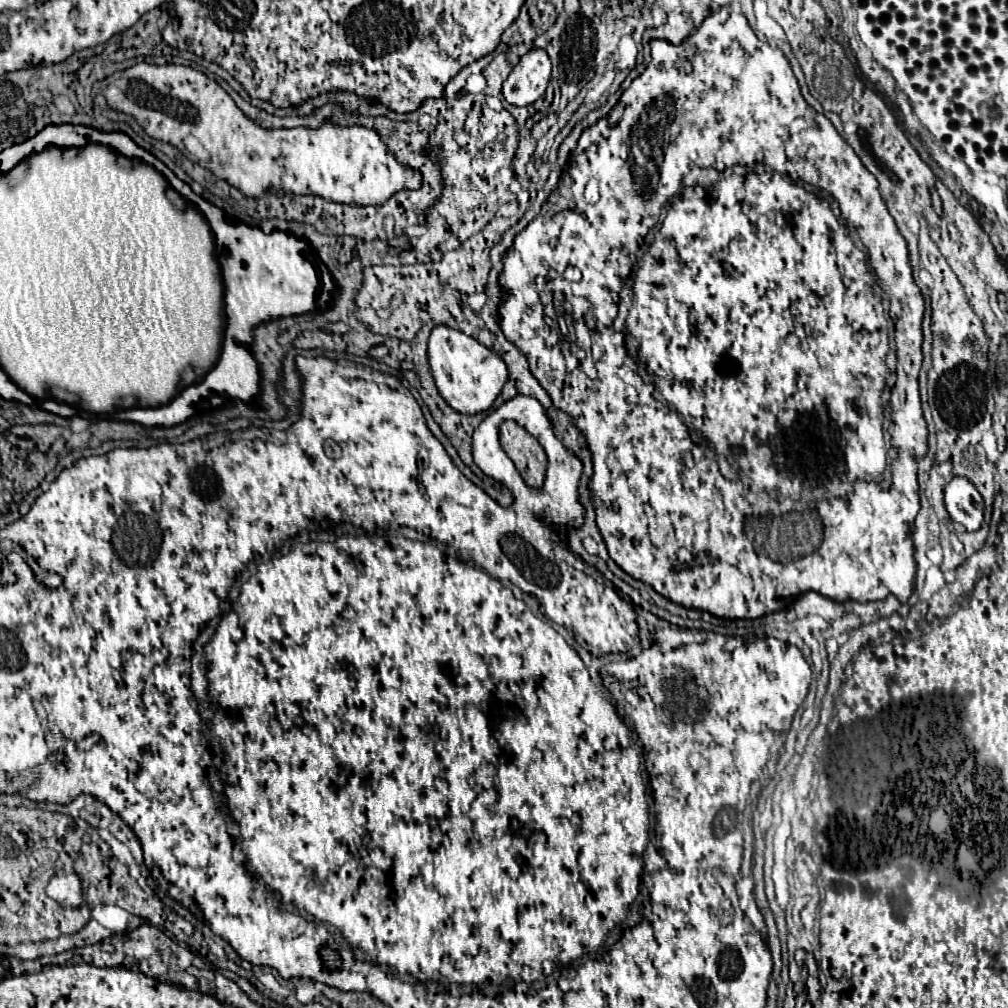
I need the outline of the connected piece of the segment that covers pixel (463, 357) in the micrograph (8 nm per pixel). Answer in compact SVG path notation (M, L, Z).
M435 326L429 336L429 366L435 378L435 386L445 402L461 414L479 414L493 406L495 398L501 394L505 382L509 380L509 370L501 358L475 338L469 338L465 332Z

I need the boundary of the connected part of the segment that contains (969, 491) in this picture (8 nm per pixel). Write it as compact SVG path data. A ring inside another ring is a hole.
M955 476L951 482L947 482L943 494L945 494L945 510L953 522L965 526L965 530L969 532L981 528L983 500L967 478Z

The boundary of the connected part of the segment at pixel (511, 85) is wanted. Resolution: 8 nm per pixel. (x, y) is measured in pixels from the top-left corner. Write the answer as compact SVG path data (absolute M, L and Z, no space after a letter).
M531 50L513 68L503 84L503 96L509 104L527 106L543 92L551 76L551 60L545 50Z

